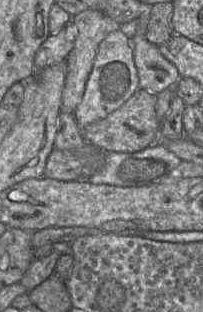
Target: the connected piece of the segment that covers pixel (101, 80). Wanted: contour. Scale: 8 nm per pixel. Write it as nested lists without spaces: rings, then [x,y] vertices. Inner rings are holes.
[[[120,30],[110,32],[98,45],[81,102],[72,113],[79,128],[105,118],[122,106],[139,89],[131,40]]]

